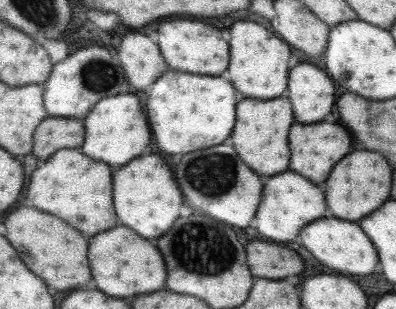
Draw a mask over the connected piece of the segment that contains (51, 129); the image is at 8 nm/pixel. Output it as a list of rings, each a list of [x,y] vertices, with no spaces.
[[[47,116],[34,130],[32,154],[48,160],[60,148],[78,148],[83,143],[84,135],[80,120]]]

